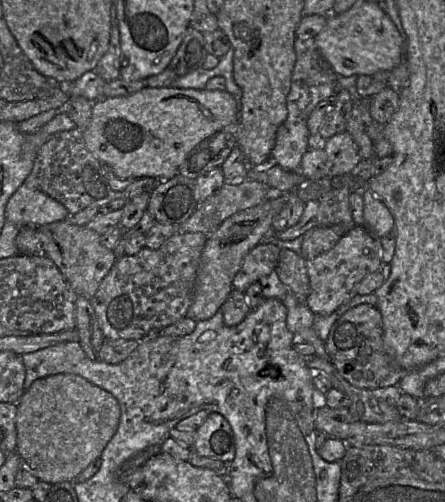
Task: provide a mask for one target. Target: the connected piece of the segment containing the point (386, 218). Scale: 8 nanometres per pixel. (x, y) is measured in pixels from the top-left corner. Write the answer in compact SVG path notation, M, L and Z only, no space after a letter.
M368 188L362 192L364 199L364 225L377 239L394 228L394 218L387 206Z

